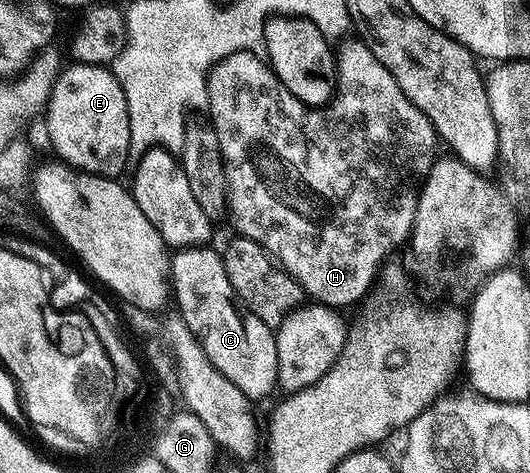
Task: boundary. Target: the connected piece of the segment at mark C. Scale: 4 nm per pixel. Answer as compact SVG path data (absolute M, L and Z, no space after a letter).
M190 246L180 248L170 258L170 290L174 295L174 306L178 309L178 316L190 328L190 332L206 352L210 364L230 380L230 384L237 386L248 398L259 400L264 398L278 383L278 348L273 327L262 324L258 316L254 316L240 305L234 288L230 284L230 276L226 276L223 257L216 254L208 246Z

